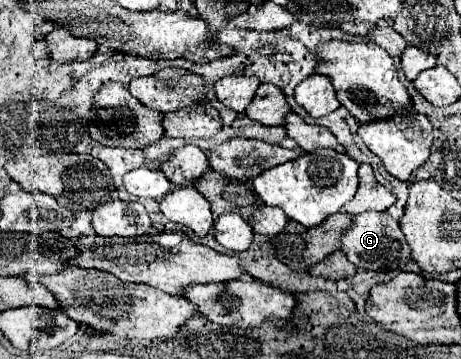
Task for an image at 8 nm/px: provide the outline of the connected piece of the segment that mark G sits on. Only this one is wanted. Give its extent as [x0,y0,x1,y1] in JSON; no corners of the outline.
[342,212,412,270]

